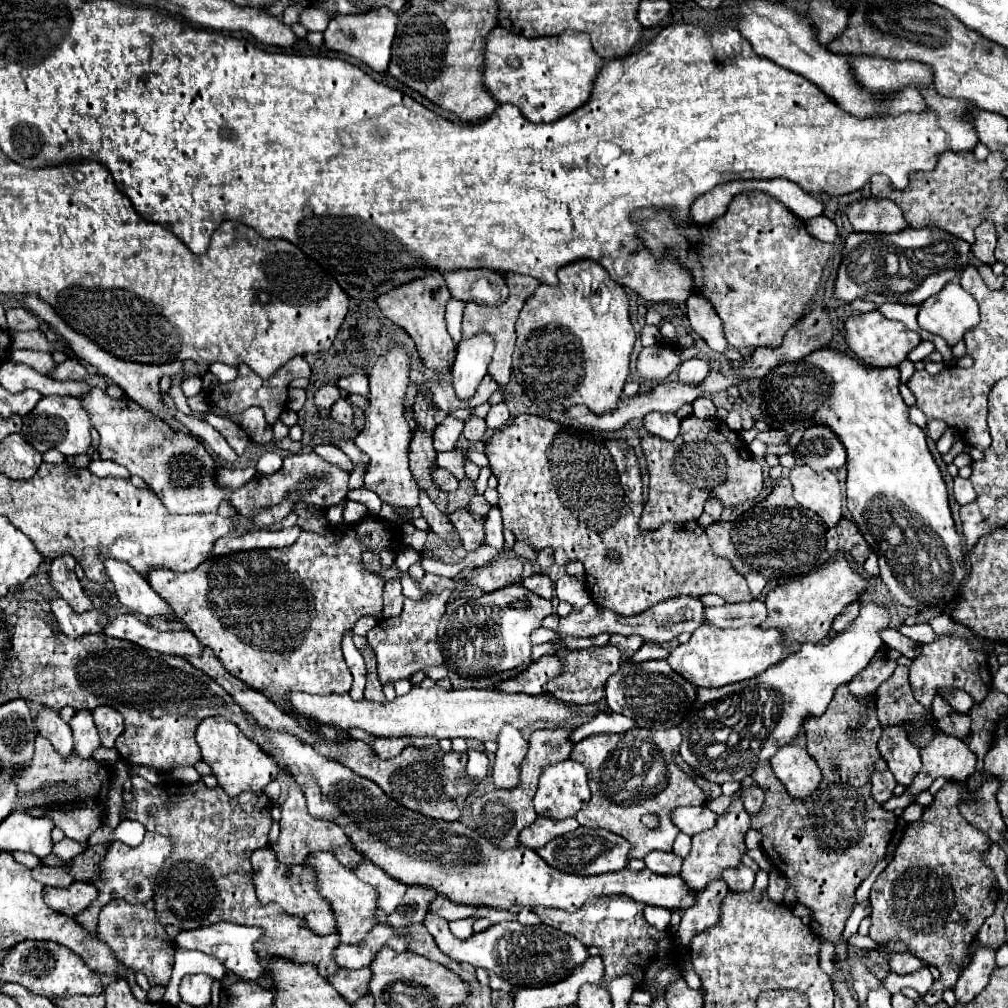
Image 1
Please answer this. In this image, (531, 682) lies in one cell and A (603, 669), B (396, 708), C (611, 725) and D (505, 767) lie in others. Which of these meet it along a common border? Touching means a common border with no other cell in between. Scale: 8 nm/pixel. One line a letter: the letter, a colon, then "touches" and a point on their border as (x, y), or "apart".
A: touches (559, 674)
B: touches (521, 692)
C: apart
D: apart

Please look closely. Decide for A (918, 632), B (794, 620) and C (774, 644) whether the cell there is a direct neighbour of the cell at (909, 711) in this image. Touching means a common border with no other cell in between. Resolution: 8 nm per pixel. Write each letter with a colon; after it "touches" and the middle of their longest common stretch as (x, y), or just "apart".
A: apart
B: apart
C: apart

